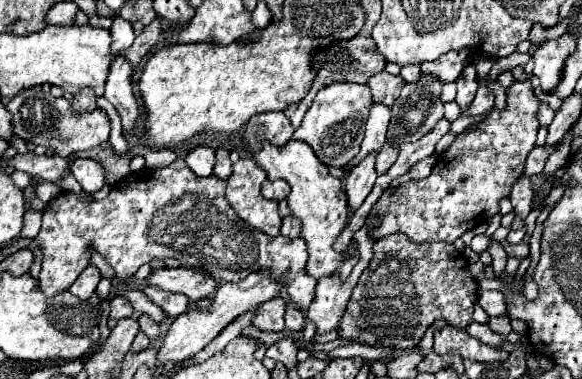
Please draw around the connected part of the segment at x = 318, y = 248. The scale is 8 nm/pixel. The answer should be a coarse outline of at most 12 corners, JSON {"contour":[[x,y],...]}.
{"contour":[[291,139],[255,159],[291,185],[287,203],[309,247],[307,275],[351,275],[339,253],[349,205],[341,181]]}

